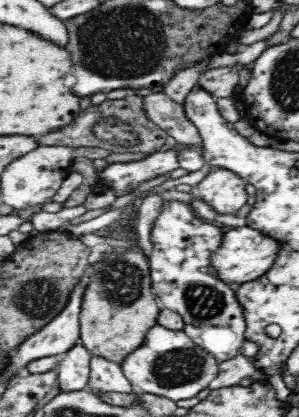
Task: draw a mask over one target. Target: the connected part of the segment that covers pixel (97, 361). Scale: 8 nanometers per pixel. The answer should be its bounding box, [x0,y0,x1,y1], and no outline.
[88,354,133,397]

